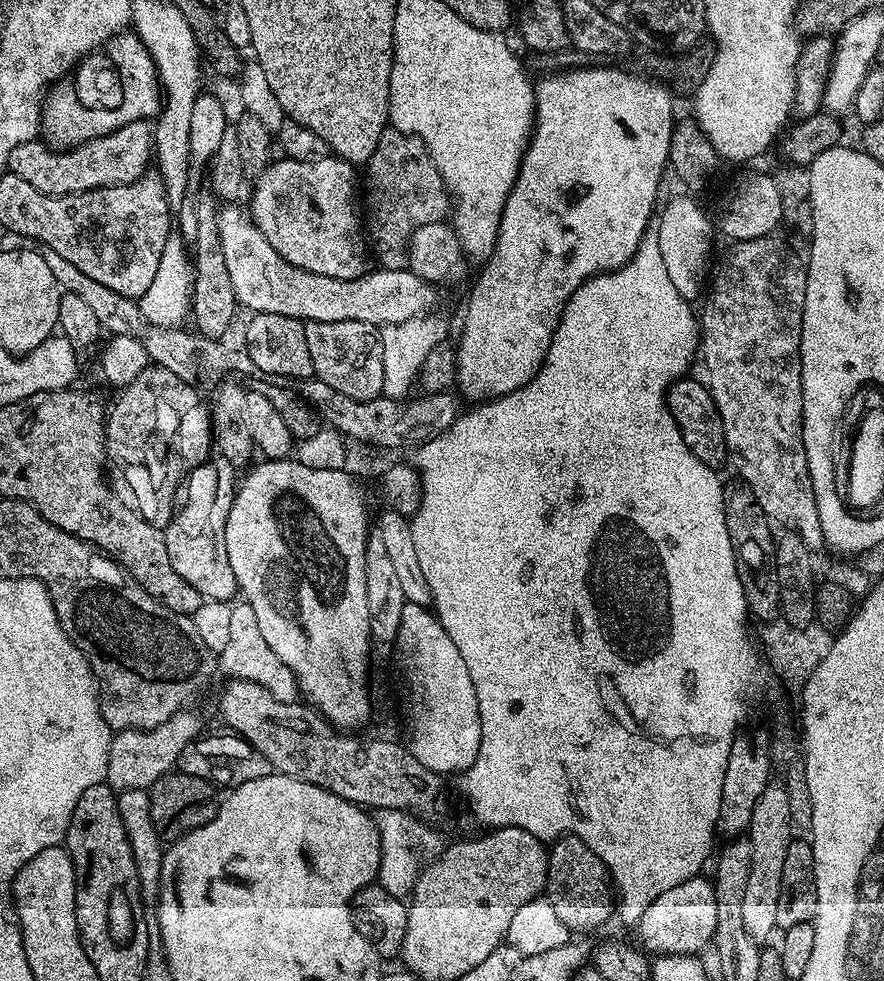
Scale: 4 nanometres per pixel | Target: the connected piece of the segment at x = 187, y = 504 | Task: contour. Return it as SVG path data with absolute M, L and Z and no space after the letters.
M213 455L195 468L186 478L186 492L188 488L188 497L184 500L184 505L179 505L178 514L173 518L168 527L163 529L164 541L166 542L166 554L170 554L170 566L182 574L194 590L198 590L202 595L210 600L231 601L237 595L238 589L234 570L230 570L230 558L226 558L224 553L224 531L226 530L226 518L230 518L230 506L236 497L238 487L238 469L230 466L226 458L220 455Z

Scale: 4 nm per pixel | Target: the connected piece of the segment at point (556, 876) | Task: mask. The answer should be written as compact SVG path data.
M564 834L551 841L548 848L546 899L550 902L550 906L554 906L558 918L572 934L592 932L595 928L602 927L611 916L614 916L614 885L609 870L600 861L598 854L594 854L594 850L590 850L590 846L586 846L586 842L580 840L579 835Z

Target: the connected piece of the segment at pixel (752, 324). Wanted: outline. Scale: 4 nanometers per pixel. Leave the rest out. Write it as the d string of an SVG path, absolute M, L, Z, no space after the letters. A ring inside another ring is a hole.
M771 234L731 245L733 248L725 254L724 265L715 269L702 300L704 313L701 311L698 316L698 352L702 360L704 356L704 368L708 371L706 387L722 418L728 458L740 475L737 477L754 490L754 498L769 521L780 523L784 530L800 536L807 548L819 550L825 547L822 522L818 522L818 502L810 487L808 469L804 467L799 436L800 335L808 269L801 253L799 256L791 252L787 242L777 236Z

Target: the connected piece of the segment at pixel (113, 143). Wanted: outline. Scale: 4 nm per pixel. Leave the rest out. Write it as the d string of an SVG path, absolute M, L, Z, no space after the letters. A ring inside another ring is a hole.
M139 120L122 126L102 138L94 138L77 148L53 150L39 139L14 146L10 150L8 171L18 174L22 182L30 182L34 190L51 196L73 196L99 188L134 182L149 171L154 156L154 128L149 121Z

